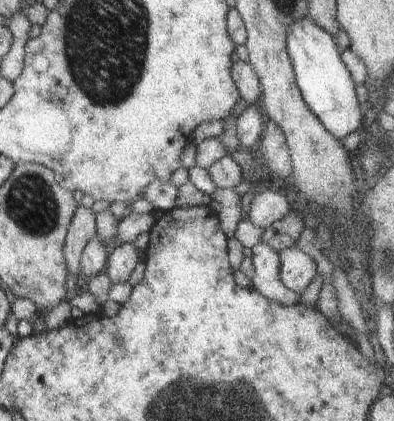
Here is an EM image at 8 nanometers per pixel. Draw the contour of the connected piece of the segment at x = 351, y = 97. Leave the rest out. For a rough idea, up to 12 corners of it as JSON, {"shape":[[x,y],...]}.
{"shape":[[309,16],[290,24],[296,84],[336,140],[366,110],[335,40]]}

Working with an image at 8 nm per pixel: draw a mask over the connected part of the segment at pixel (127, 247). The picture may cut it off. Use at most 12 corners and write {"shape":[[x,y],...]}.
{"shape":[[131,243],[109,252],[111,286],[128,282],[138,258]]}

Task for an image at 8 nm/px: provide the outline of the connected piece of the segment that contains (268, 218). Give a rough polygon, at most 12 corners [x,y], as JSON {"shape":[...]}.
{"shape":[[270,189],[256,192],[248,219],[264,230],[282,220],[288,200]]}

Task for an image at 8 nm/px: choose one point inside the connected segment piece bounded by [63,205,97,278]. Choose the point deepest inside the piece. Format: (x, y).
(82, 229)

